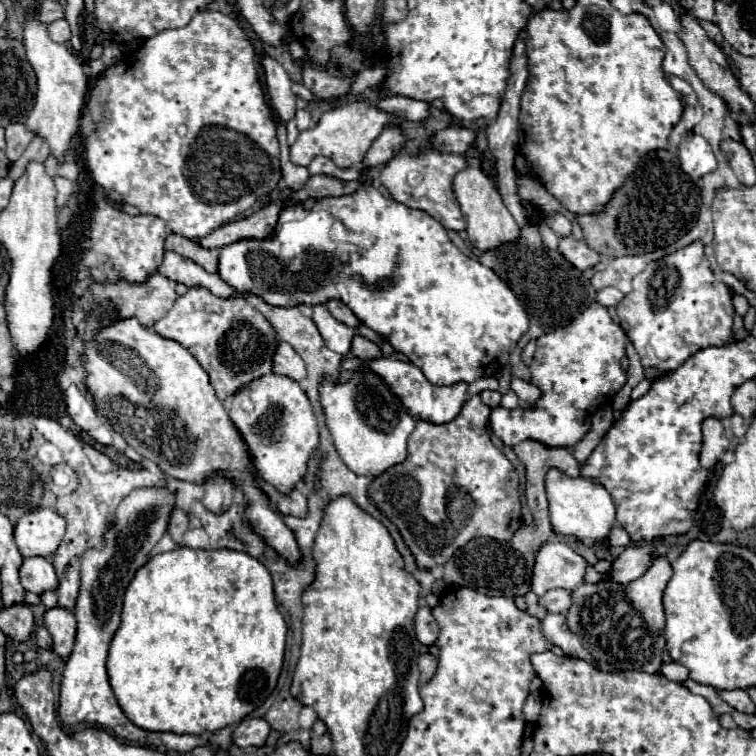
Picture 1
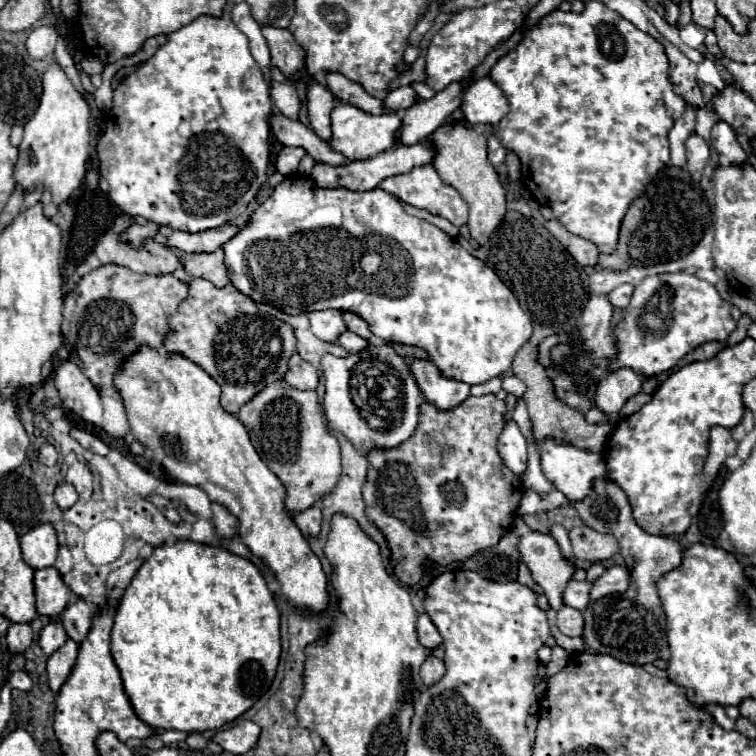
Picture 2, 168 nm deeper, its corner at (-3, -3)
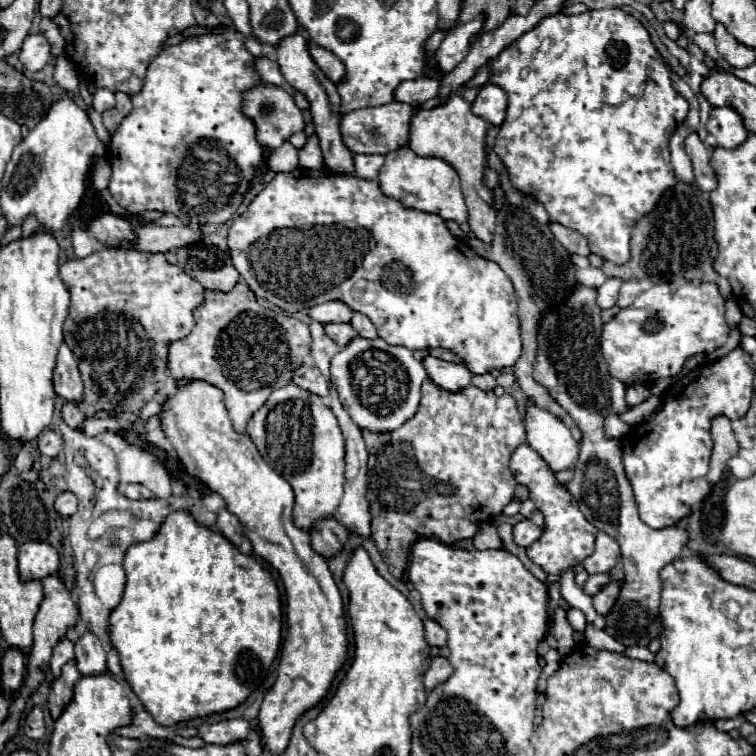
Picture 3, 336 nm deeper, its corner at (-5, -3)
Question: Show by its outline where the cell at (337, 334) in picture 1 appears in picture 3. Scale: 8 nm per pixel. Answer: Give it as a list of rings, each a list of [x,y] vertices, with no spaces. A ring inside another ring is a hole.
[[[328,301],[310,309],[310,317],[322,325],[328,323],[350,323],[352,309],[342,301]]]

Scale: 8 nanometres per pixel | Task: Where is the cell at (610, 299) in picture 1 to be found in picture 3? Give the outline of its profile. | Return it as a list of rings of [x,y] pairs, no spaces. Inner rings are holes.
[[[622,281],[620,293],[618,293],[618,305],[620,307],[630,307],[640,293],[640,283],[638,281]]]

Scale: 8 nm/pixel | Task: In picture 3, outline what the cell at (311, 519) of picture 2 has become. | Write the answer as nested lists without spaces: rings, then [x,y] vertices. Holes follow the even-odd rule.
[[[324,517],[324,519],[318,519],[312,529],[310,529],[310,543],[312,543],[312,549],[320,555],[324,555],[326,559],[334,557],[336,553],[340,553],[340,549],[344,547],[348,539],[348,531],[346,527],[336,521],[334,517]]]

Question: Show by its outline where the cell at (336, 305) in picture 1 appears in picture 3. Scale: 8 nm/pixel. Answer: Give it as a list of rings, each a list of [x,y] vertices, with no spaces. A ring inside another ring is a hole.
[[[354,313],[350,325],[352,325],[352,327],[358,331],[358,335],[364,337],[364,339],[376,339],[376,337],[378,337],[376,327],[372,325],[372,321],[370,321],[366,315],[362,315],[362,313]]]

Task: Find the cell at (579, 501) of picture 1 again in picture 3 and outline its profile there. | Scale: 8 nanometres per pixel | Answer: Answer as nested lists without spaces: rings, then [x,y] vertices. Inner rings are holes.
[[[528,405],[526,411],[526,435],[528,435],[528,445],[538,451],[538,455],[548,463],[552,473],[560,473],[560,471],[568,471],[574,469],[578,463],[578,455],[580,455],[580,443],[572,437],[570,429],[554,415],[550,415],[548,411],[542,411],[534,405]]]

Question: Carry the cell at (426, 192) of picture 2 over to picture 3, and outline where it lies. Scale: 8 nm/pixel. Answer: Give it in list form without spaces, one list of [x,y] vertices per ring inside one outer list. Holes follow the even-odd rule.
[[[400,147],[398,151],[386,155],[386,161],[378,175],[378,183],[384,195],[398,199],[402,205],[410,209],[434,213],[442,219],[450,219],[456,223],[464,223],[468,219],[468,209],[460,191],[458,173],[442,159],[420,157],[410,147]]]

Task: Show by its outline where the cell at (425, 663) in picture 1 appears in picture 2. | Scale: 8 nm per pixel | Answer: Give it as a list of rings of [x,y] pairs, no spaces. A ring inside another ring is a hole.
[[[430,655],[430,657],[424,661],[422,669],[420,669],[420,677],[422,677],[424,685],[430,687],[430,685],[438,683],[438,681],[444,677],[444,671],[446,671],[444,661],[440,661],[440,659],[436,659],[434,655]]]

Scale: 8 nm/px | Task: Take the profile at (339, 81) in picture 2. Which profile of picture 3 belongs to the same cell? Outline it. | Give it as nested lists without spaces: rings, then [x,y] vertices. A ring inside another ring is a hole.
[[[310,43],[310,55],[312,55],[312,59],[316,61],[316,65],[324,71],[324,75],[332,83],[340,83],[346,77],[346,69],[344,69],[342,61],[338,57],[334,57],[330,51],[326,51],[326,49]]]

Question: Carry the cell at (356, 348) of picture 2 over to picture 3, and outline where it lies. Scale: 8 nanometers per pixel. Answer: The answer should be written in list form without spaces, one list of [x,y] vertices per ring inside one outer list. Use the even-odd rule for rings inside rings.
[[[330,323],[330,325],[324,325],[324,331],[330,339],[334,339],[340,347],[348,345],[354,337],[358,337],[358,333],[350,327],[350,323]]]

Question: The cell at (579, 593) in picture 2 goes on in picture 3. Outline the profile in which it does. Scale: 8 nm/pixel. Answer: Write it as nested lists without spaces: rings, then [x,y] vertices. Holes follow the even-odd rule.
[[[600,573],[600,575],[590,575],[590,579],[584,583],[584,587],[582,587],[582,591],[586,593],[586,595],[596,595],[606,583],[610,581],[610,575],[606,575],[606,573]]]

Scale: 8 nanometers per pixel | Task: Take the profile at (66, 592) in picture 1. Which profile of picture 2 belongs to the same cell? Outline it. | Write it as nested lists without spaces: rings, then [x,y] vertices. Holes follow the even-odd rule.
[[[78,599],[74,605],[68,605],[66,611],[60,615],[66,635],[72,641],[76,641],[78,645],[86,639],[86,635],[92,627],[92,615],[94,615],[94,607],[90,603],[86,603],[84,599]]]

